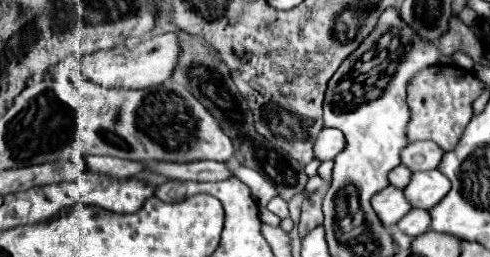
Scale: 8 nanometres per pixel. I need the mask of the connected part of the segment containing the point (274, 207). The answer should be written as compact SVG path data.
M274 197L274 199L268 203L268 209L270 209L274 215L278 215L280 219L288 217L288 203L286 203L282 197Z

